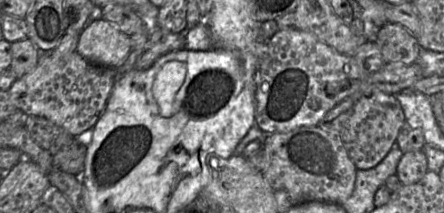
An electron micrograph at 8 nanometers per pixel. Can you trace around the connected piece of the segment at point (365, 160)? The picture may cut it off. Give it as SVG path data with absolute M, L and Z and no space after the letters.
M373 92L359 98L346 127L340 133L350 159L359 170L377 166L395 144L405 123L402 107L394 95Z

